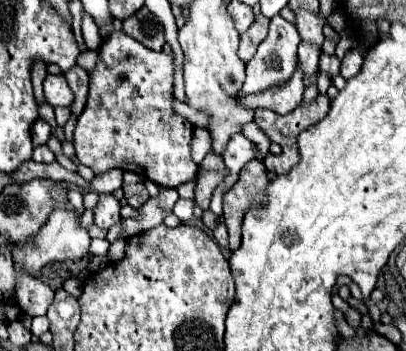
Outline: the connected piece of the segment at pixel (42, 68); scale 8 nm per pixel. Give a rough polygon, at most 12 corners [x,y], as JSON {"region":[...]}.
{"region":[[40,59],[32,63],[32,85],[38,103],[44,103],[42,81],[46,63]]}

